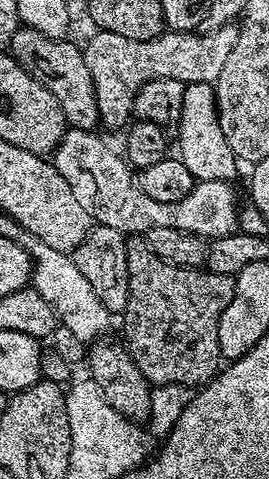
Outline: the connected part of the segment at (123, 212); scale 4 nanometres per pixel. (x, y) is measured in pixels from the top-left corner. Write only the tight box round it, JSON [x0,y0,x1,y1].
[53,129,241,240]

